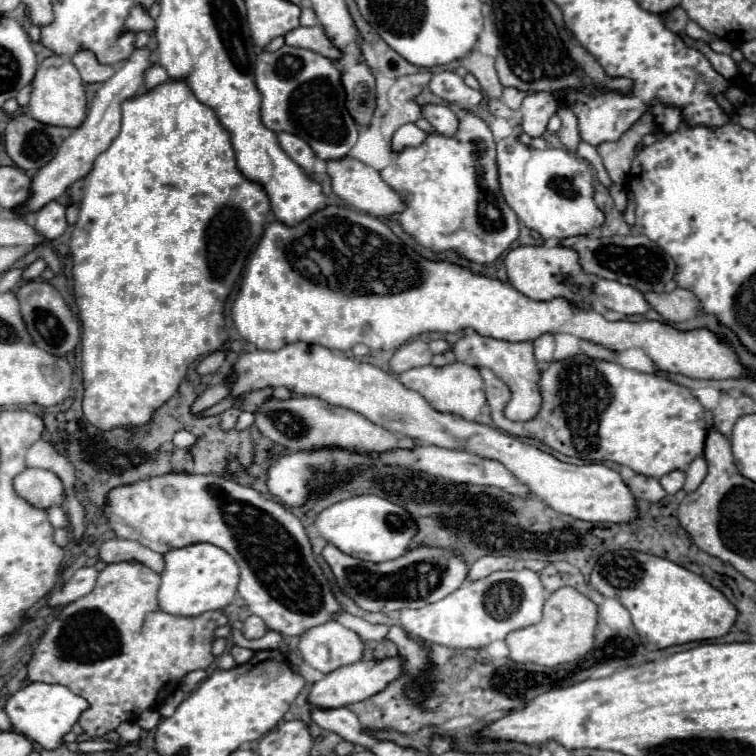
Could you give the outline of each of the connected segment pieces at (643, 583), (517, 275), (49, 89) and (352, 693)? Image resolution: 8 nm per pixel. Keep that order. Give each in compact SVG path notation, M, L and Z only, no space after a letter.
M616 550L600 556L590 574L590 584L602 596L618 598L628 608L634 628L648 650L720 638L730 632L738 616L734 604L702 576L646 552Z
M518 246L506 254L504 260L510 284L532 300L554 300L564 298L574 310L590 308L594 296L594 276L586 274L578 264L578 254L566 246Z
M50 56L42 60L32 80L28 108L30 108L30 116L42 124L68 126L68 128L78 128L82 124L86 116L86 94L84 94L84 84L80 80L80 74L72 64L72 60L64 56Z
M398 656L396 658L386 658L386 660L360 660L350 666L336 668L334 672L326 674L320 682L316 682L308 694L308 704L314 708L342 708L350 706L356 702L362 702L374 694L378 694L382 688L386 688L388 682L398 678Z

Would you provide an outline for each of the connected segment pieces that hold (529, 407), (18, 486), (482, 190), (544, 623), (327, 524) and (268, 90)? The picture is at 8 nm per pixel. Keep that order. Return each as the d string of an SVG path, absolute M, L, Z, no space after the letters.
M466 334L462 336L456 344L454 344L454 354L458 362L466 362L470 366L486 366L490 368L504 384L510 386L510 402L504 408L504 416L508 420L532 420L540 406L542 406L542 396L540 396L540 388L538 388L538 380L540 380L540 368L536 364L534 358L534 346L532 342L506 342L506 340L496 340L496 338L488 338L488 336L480 336L480 334Z
M26 468L14 478L14 490L24 500L38 508L52 508L64 502L64 486L62 480L50 470L44 468Z
M470 112L462 116L456 136L446 138L442 134L428 134L424 144L394 152L392 162L380 170L380 176L400 196L400 200L404 200L404 210L392 214L390 220L398 222L402 230L410 234L420 246L436 254L452 250L464 260L490 266L512 246L514 240L518 240L518 218L500 194L494 136L488 124Z
M566 586L556 590L542 608L544 608L544 618L538 624L530 628L514 630L510 632L510 636L506 636L510 658L514 662L558 666L564 662L574 662L592 650L594 632L596 632L596 604L588 596L580 594L576 588Z
M374 494L352 496L324 508L316 516L316 530L328 544L334 544L344 554L368 562L386 562L402 556L408 550L410 538L416 534L414 520L410 520L410 514L404 508Z
M282 46L256 60L256 88L262 94L262 122L274 132L290 132L310 144L322 160L338 160L358 140L358 126L344 108L340 70L332 60L304 48Z

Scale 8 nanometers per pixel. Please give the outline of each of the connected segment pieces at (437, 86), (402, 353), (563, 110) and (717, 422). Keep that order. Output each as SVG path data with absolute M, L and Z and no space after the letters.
M444 70L444 72L434 74L428 88L438 98L442 98L446 102L462 104L466 110L474 110L480 104L480 100L482 100L482 92L480 90L472 90L470 86L466 86L464 80L452 70Z
M412 340L394 352L394 356L390 358L390 370L394 374L400 374L416 366L426 366L430 362L432 362L432 352L428 350L428 344L422 340Z
M560 106L560 108L558 108L558 116L562 118L562 128L560 128L556 134L558 134L560 142L562 142L568 150L572 150L572 152L576 154L576 148L578 148L578 144L580 144L578 120L576 120L576 116L572 114L572 110L570 110L568 106Z
M722 392L720 394L720 404L714 408L714 426L720 430L726 438L730 438L732 426L738 420L738 416L752 414L754 412L754 400L746 394L730 394Z

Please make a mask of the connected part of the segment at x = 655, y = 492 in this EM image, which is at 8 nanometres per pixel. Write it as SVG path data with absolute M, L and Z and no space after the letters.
M636 474L634 478L628 480L628 486L632 490L632 494L638 498L638 500L646 500L646 502L658 502L666 496L664 488L660 486L660 480L658 478L648 478L648 476L642 476L642 474Z

